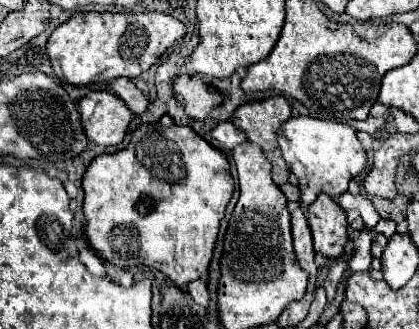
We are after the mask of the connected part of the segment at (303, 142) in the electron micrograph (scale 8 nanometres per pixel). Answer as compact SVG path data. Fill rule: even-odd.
M297 116L289 118L281 126L279 144L283 150L283 158L289 164L289 170L299 178L301 202L311 204L317 194L325 192L331 198L339 198L347 192L347 184L367 166L367 154L357 140L355 128L349 124L339 124L331 120L311 118L311 116ZM301 166L307 180L301 180Z

